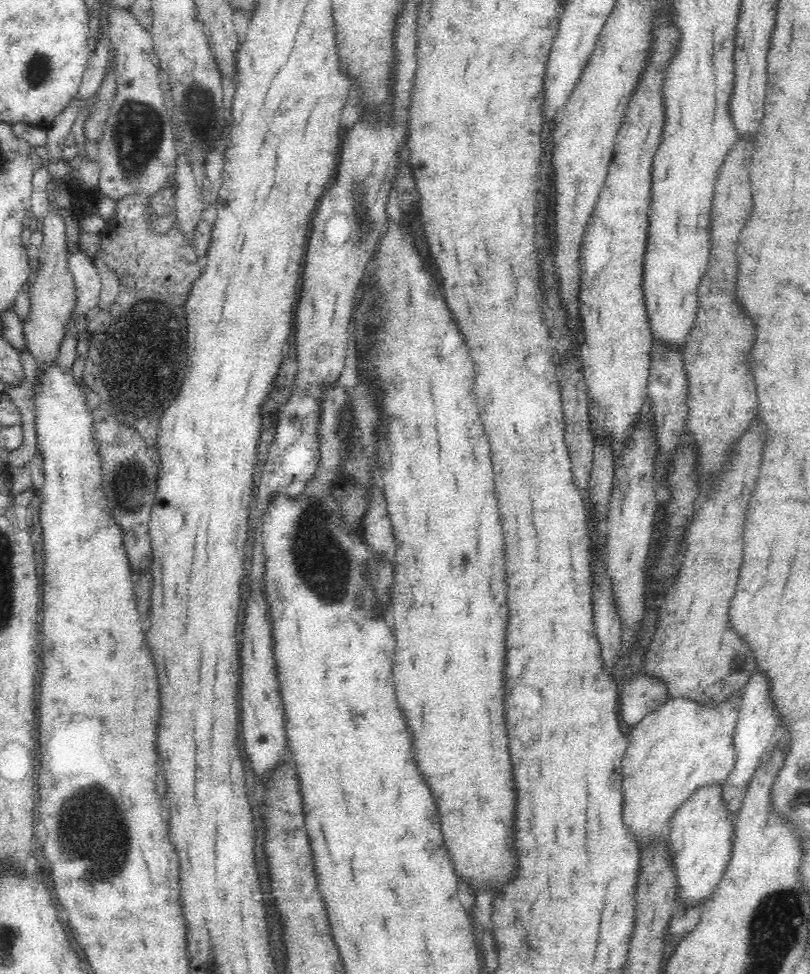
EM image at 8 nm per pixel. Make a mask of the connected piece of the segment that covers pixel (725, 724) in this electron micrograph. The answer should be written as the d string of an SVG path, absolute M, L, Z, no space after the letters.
M744 688L732 691L719 703L698 703L686 695L669 695L641 722L632 726L622 760L624 821L636 831L641 844L661 835L664 824L697 786L722 783L736 766L734 732Z

